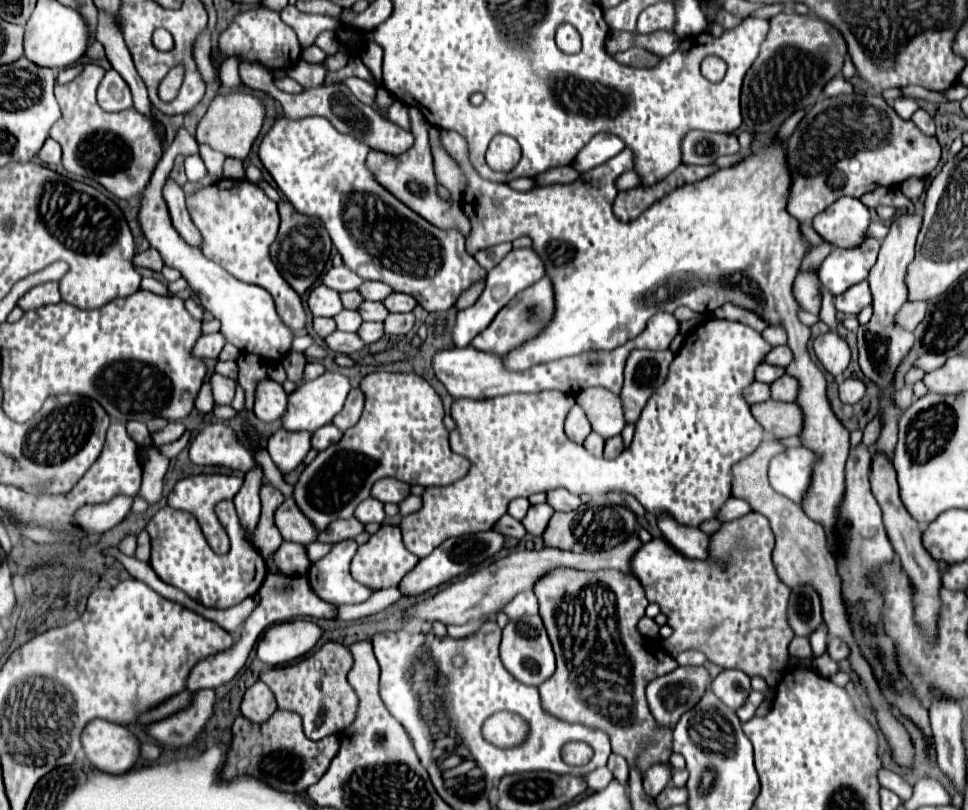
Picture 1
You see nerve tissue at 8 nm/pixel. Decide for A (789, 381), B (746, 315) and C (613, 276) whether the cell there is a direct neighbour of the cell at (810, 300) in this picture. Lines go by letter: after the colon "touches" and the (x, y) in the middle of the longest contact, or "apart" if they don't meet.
A: apart
B: apart
C: touches (792, 292)

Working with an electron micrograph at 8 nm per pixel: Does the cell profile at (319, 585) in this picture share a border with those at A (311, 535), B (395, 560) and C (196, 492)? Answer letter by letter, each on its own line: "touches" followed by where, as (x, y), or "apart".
A: apart
B: touches (353, 577)
C: apart

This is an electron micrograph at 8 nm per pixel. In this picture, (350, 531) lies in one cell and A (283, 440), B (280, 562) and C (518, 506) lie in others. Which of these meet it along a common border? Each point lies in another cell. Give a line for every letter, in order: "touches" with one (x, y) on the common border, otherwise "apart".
A: apart
B: apart
C: apart

